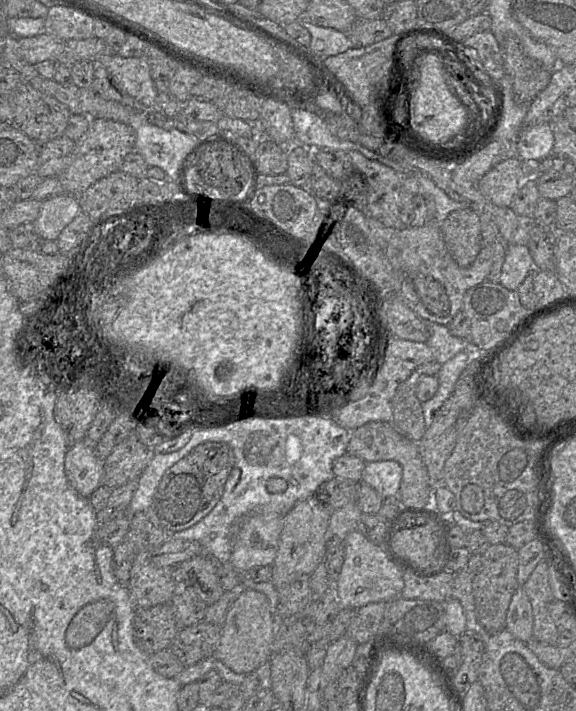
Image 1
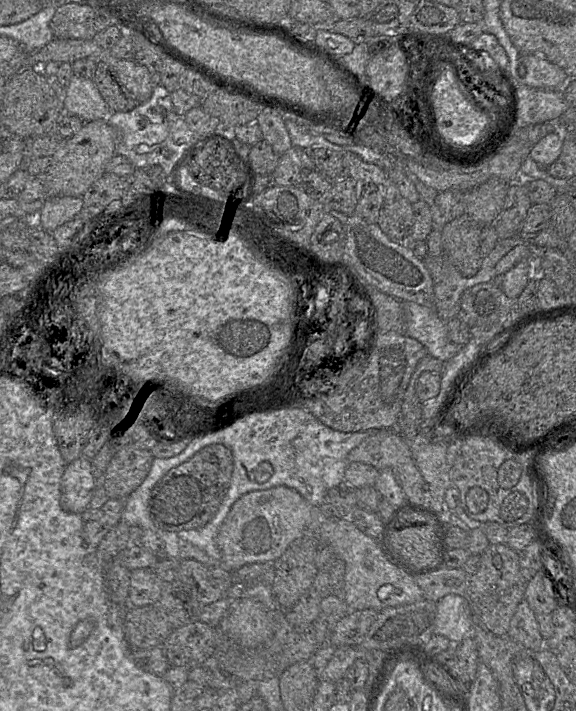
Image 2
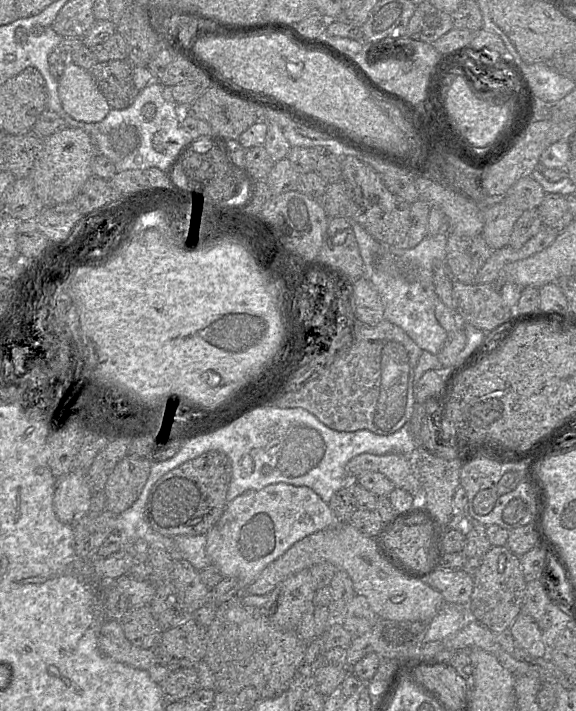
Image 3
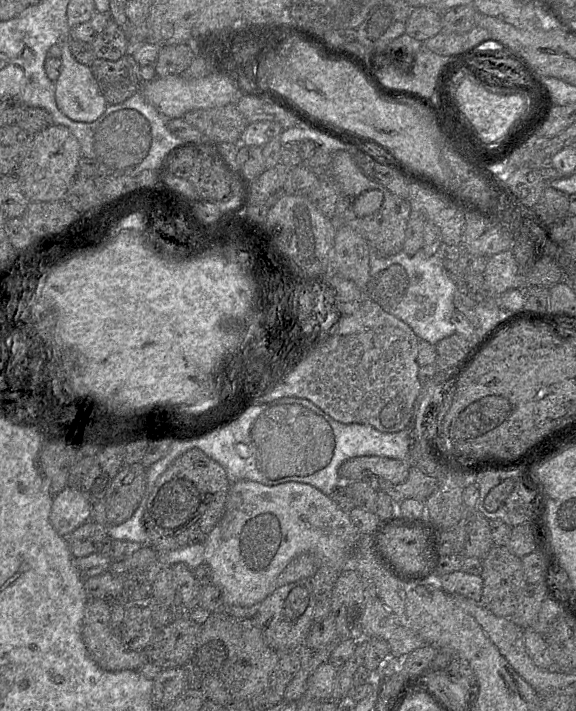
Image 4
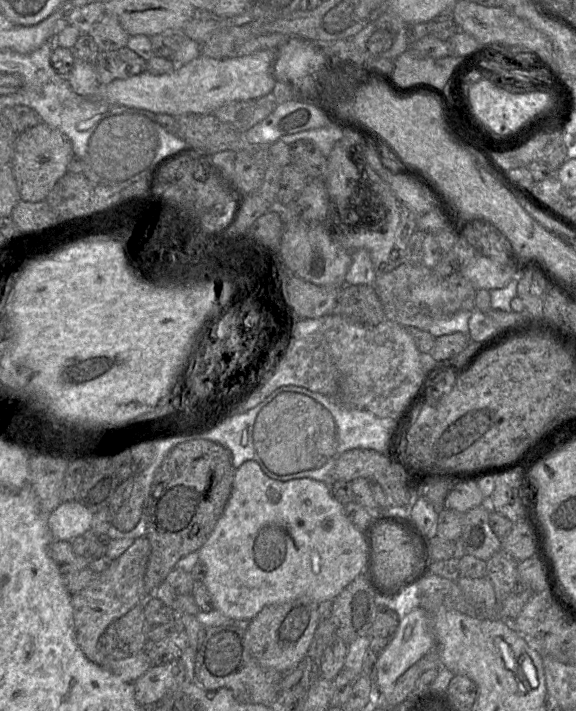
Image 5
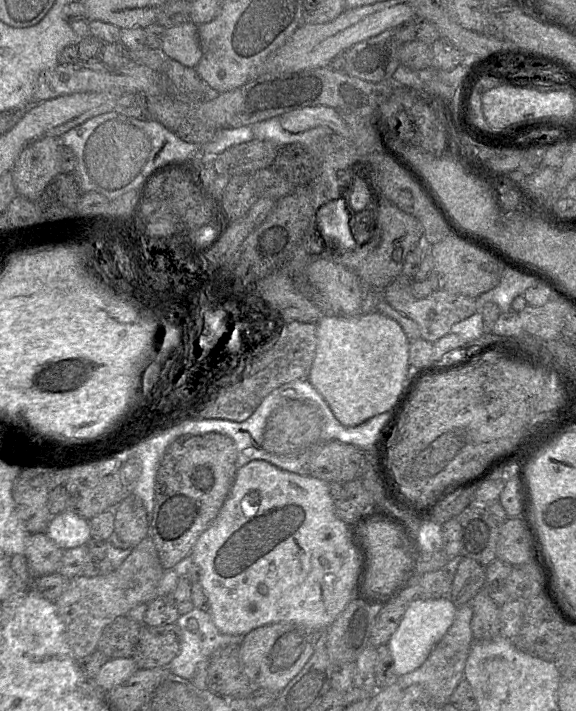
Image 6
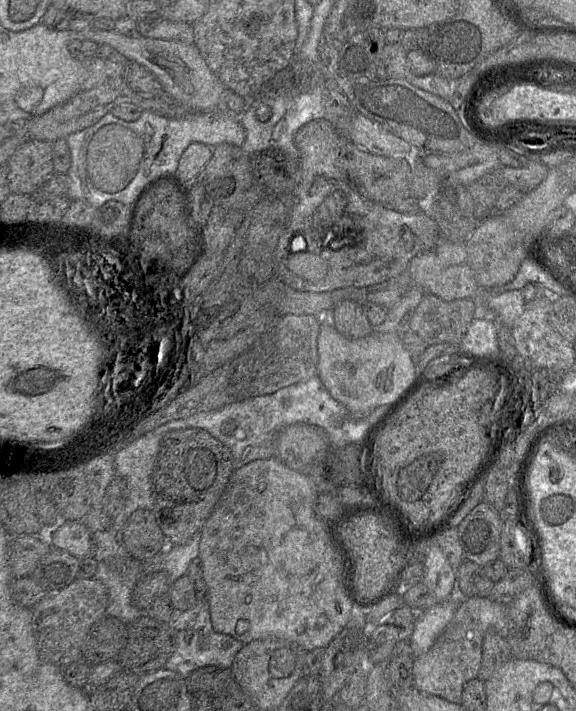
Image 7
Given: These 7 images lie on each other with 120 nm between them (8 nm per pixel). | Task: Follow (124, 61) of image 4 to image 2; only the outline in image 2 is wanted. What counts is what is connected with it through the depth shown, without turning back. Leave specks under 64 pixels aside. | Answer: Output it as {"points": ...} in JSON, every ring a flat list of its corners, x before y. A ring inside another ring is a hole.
{"points":[[98,62,92,79,111,112,130,111,139,104,108,64]]}

